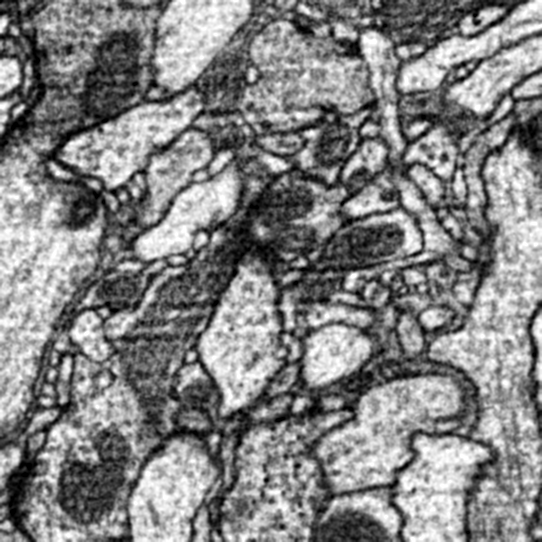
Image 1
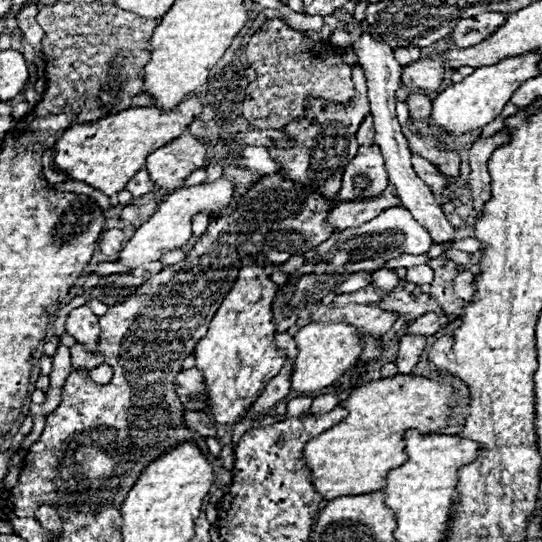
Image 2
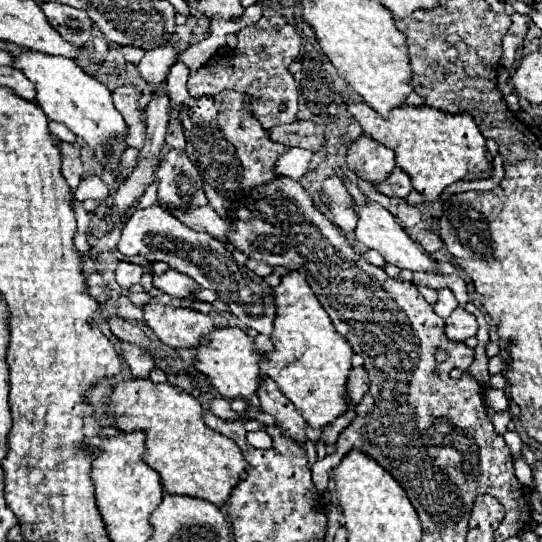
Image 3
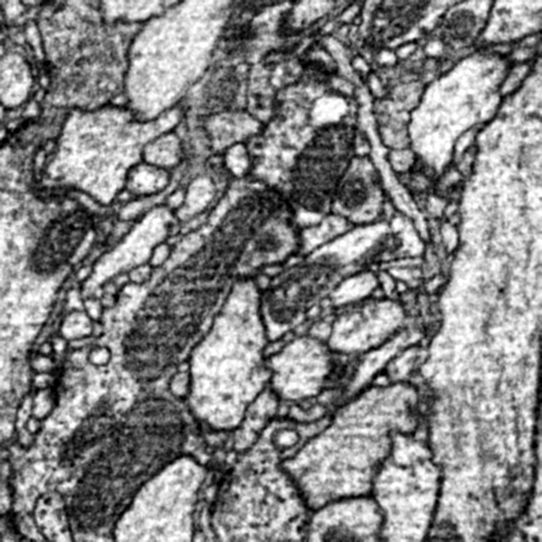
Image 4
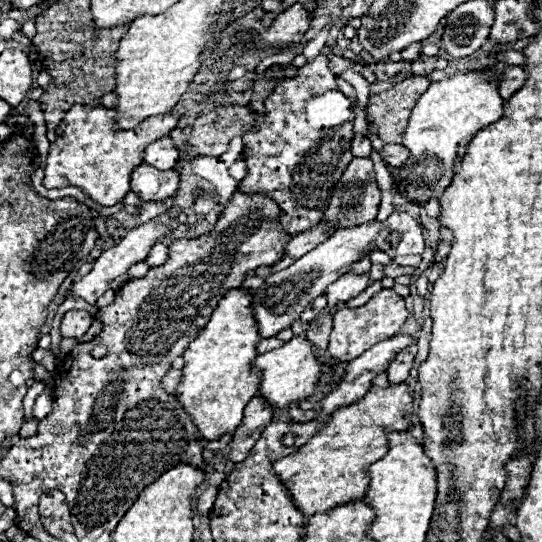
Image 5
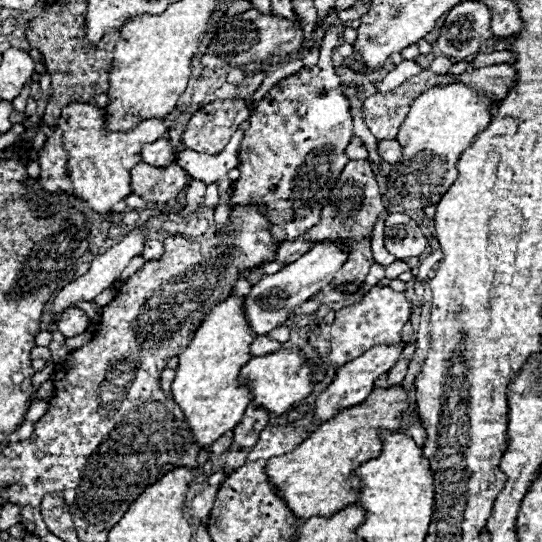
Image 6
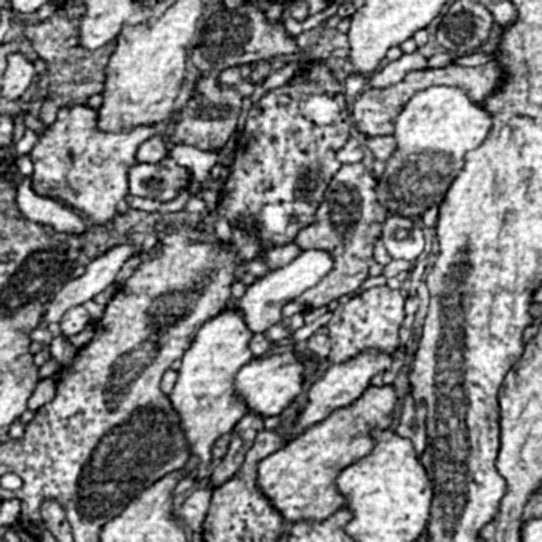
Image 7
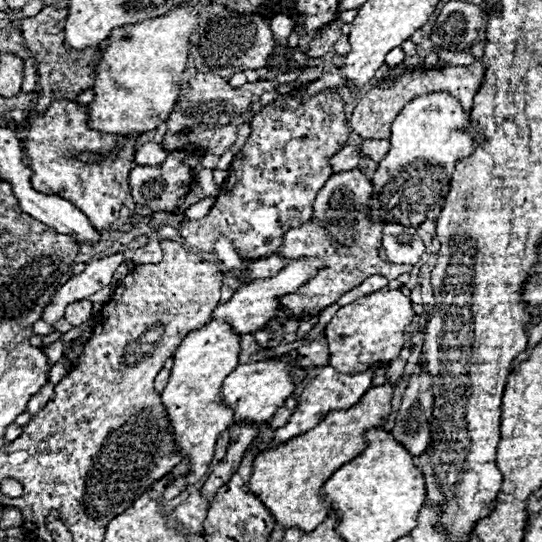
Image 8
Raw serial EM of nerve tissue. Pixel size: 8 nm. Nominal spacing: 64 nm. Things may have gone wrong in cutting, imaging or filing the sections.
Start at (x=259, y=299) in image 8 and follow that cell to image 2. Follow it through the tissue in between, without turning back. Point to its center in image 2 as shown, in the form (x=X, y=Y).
(x=364, y=247)

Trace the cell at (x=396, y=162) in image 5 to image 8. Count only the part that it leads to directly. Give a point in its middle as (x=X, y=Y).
(x=375, y=149)

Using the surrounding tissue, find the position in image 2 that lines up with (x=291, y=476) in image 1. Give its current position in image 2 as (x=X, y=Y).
(x=291, y=476)

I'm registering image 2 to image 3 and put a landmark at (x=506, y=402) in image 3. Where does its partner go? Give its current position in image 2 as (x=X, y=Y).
(x=31, y=398)

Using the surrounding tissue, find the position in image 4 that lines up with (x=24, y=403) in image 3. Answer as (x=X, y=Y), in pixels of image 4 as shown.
(x=518, y=405)

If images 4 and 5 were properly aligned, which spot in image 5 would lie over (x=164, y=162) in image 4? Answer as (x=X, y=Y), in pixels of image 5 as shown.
(x=166, y=167)

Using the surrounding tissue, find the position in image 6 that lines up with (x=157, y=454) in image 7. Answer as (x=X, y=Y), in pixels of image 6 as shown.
(x=159, y=453)

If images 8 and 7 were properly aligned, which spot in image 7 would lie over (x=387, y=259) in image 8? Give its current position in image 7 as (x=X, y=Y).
(x=385, y=256)

